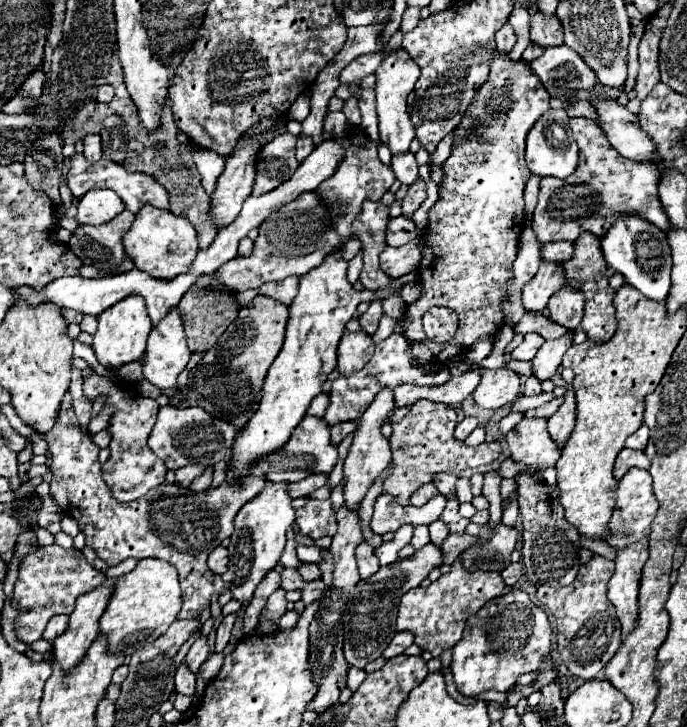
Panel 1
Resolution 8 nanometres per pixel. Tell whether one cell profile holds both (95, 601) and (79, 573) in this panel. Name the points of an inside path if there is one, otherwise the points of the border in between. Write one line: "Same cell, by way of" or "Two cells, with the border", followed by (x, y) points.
Two cells, with the border (69, 615), (74, 611), (76, 600), (80, 596), (82, 596), (82, 594), (94, 591), (94, 588), (99, 588), (107, 579)

